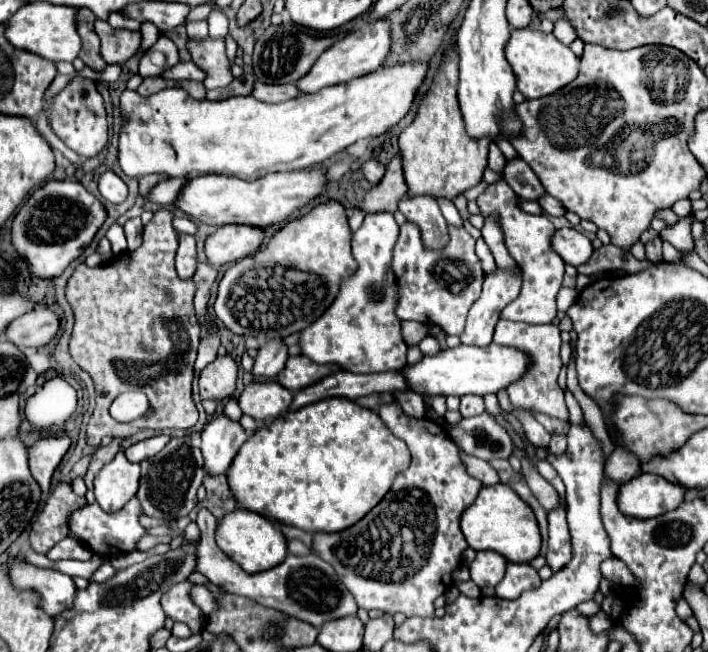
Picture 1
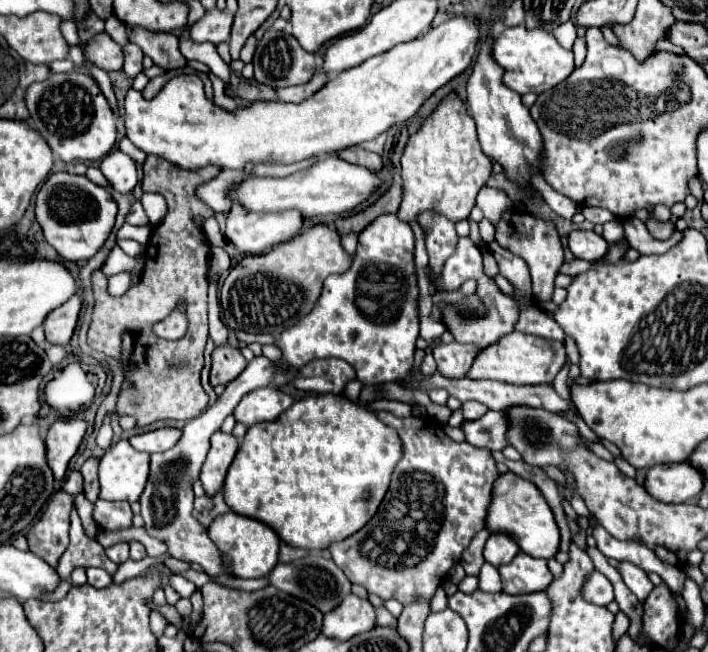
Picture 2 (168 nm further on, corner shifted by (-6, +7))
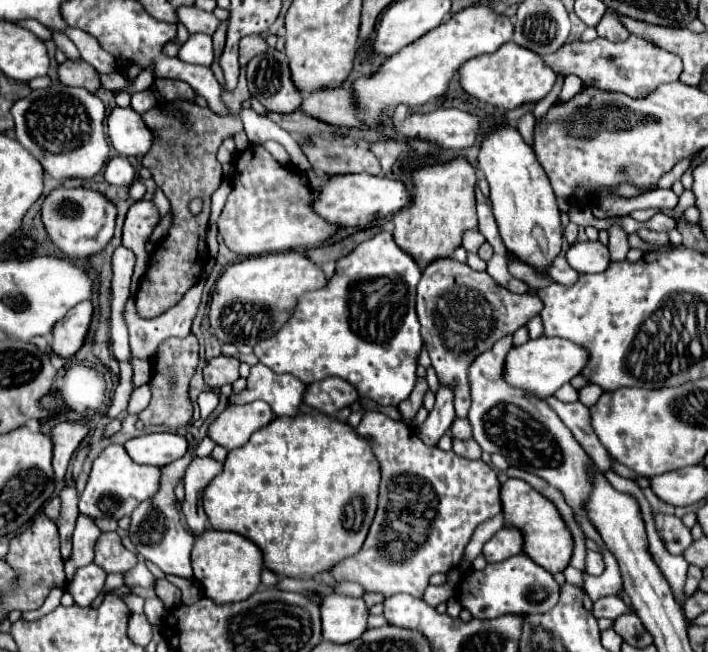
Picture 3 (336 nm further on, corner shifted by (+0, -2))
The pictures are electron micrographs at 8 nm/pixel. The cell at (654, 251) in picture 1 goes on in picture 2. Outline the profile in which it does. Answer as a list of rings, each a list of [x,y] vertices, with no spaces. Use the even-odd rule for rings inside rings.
[[[647,221],[645,223],[649,233],[655,237],[655,239],[669,239],[673,235],[673,225],[667,221],[667,223],[657,223],[657,221]]]

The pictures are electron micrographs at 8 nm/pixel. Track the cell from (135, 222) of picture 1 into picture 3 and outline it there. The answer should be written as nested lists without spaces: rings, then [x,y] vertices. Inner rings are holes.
[[[153,200],[135,202],[125,218],[123,226],[123,246],[145,246],[151,238],[153,228],[159,224],[161,216]]]

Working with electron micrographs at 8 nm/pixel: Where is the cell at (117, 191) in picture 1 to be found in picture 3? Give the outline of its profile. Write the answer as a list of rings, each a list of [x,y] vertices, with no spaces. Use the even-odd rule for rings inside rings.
[[[115,156],[105,166],[105,180],[115,186],[131,186],[135,180],[135,168],[127,158]]]

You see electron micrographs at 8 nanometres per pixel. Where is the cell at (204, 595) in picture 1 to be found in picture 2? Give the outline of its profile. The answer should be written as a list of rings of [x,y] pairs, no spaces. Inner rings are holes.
[[[181,575],[171,577],[169,583],[171,583],[171,587],[173,587],[181,597],[191,597],[191,595],[197,591],[197,587],[195,587],[191,581],[187,581],[185,577],[181,577]]]

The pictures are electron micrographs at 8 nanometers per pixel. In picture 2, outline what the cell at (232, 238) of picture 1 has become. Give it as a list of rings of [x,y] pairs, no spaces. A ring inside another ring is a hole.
[[[233,205],[227,217],[227,239],[245,255],[259,255],[263,251],[269,251],[271,247],[293,239],[299,233],[299,227],[303,223],[303,217],[297,211],[287,213],[253,213],[243,209],[241,205]]]

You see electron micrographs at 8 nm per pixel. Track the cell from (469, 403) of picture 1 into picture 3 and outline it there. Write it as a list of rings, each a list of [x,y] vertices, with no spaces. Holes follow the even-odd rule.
[[[457,418],[451,426],[451,436],[459,440],[469,440],[471,438],[471,426],[467,418]]]

